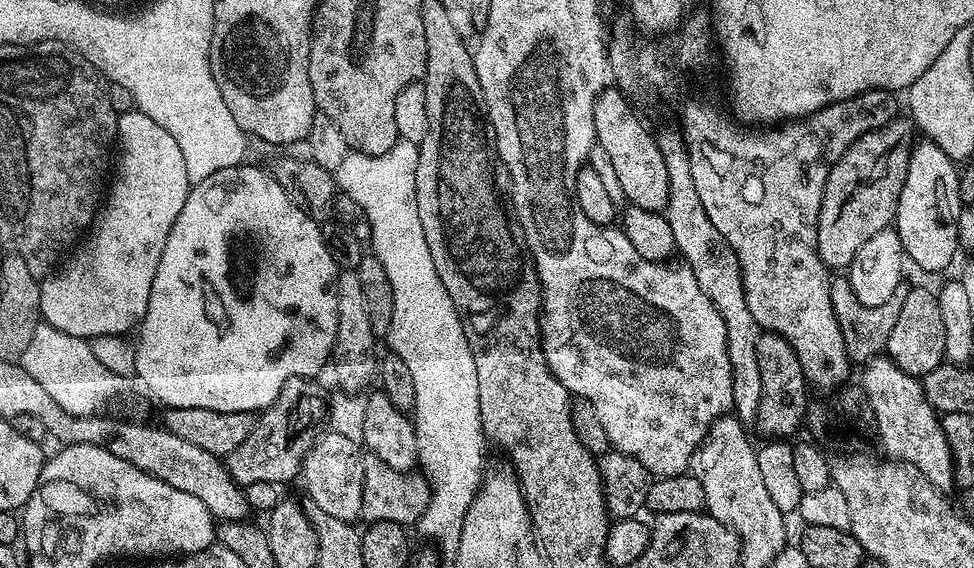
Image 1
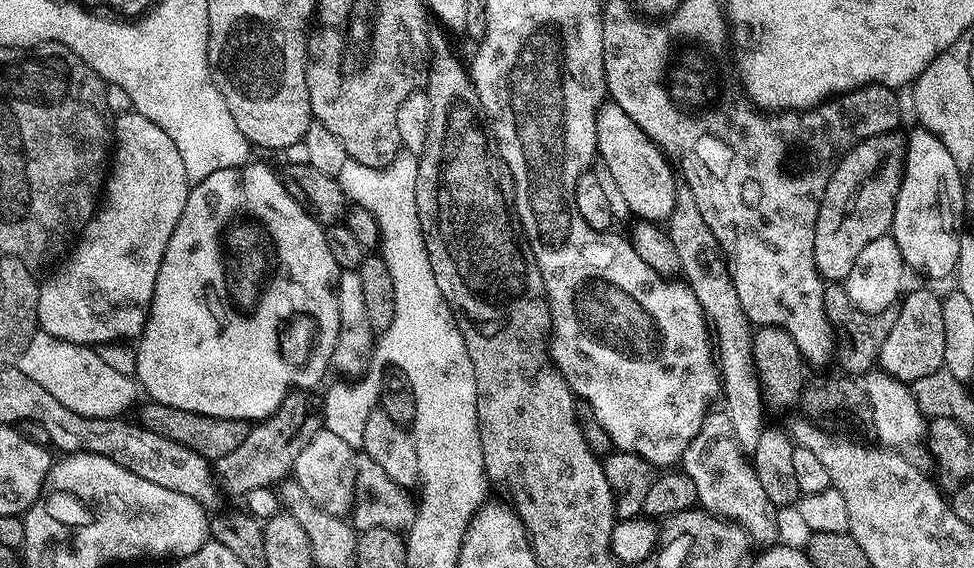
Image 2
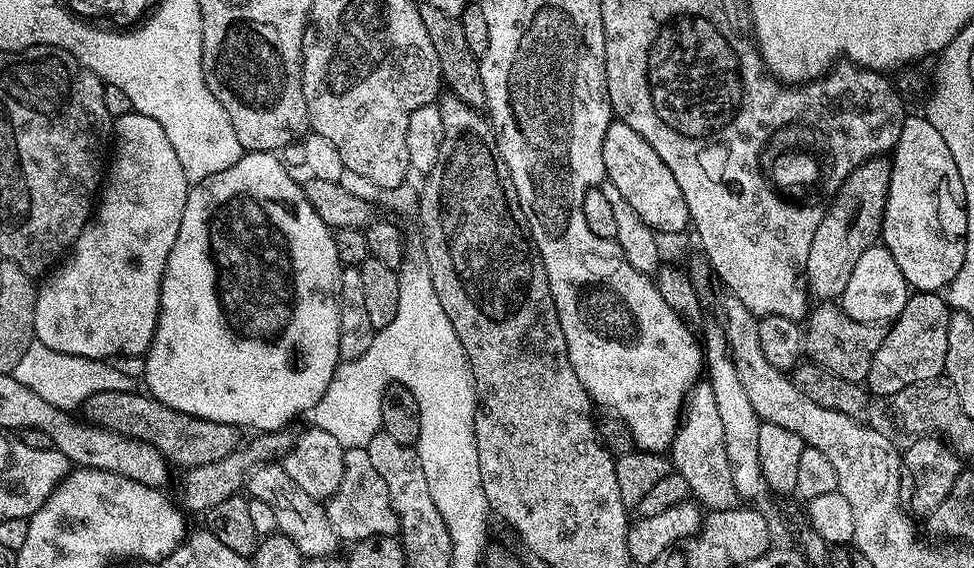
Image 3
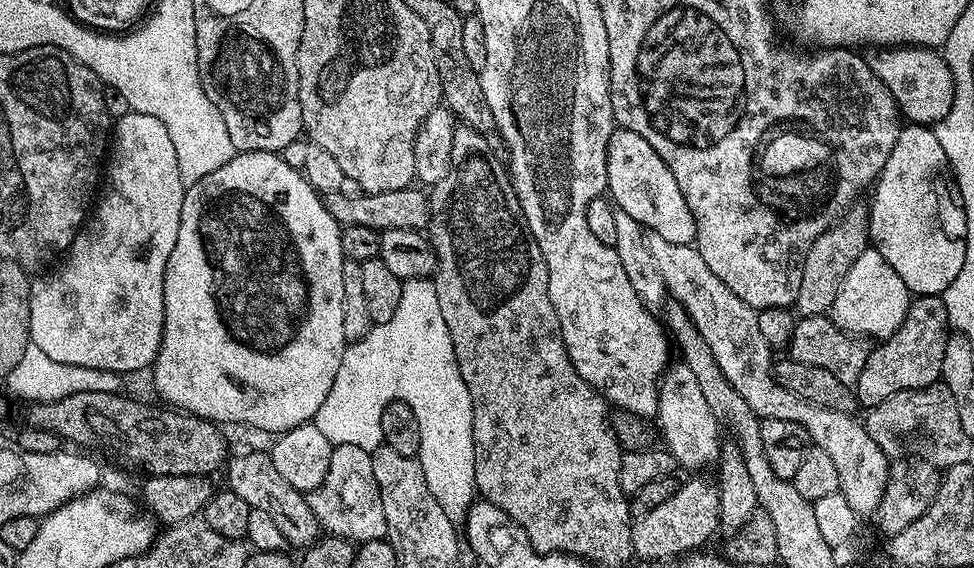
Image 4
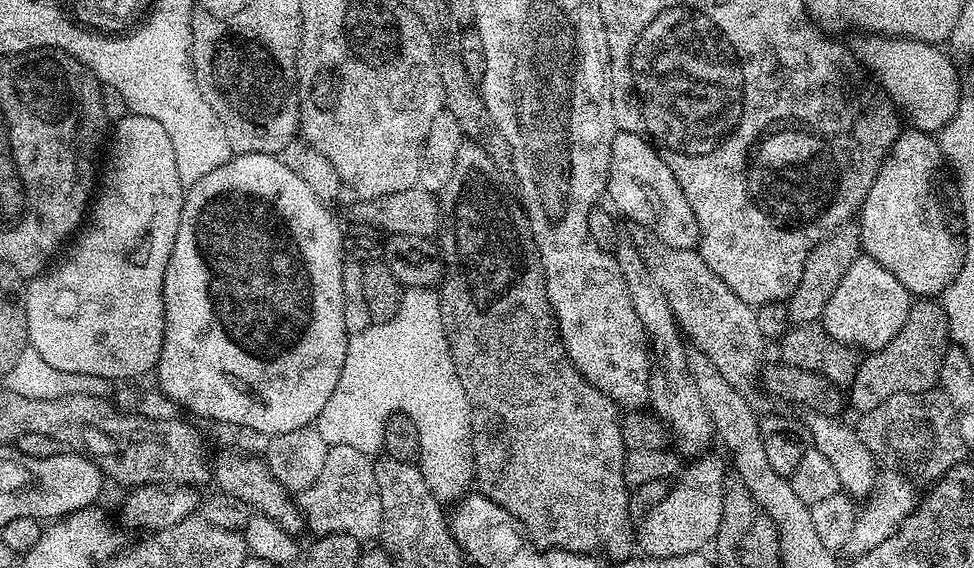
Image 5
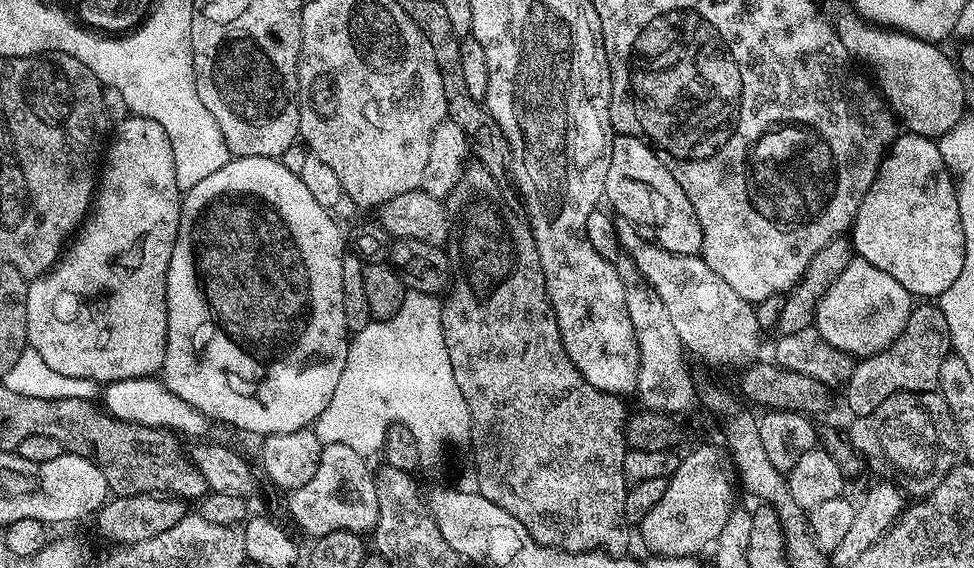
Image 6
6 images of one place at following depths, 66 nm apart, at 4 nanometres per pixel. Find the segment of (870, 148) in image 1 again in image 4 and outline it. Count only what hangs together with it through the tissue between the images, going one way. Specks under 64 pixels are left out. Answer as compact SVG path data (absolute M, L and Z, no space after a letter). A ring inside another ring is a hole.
M856 202L810 246L810 254L806 254L806 262L802 266L802 286L798 290L798 298L794 305L800 316L822 316L831 313L834 298L838 298L838 290L842 290L842 278L854 266L858 254L869 247L867 203Z

